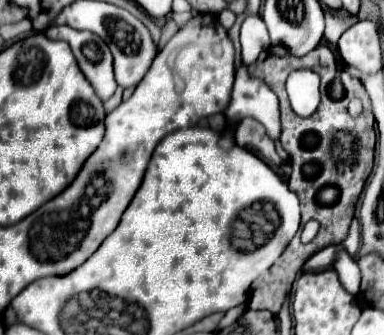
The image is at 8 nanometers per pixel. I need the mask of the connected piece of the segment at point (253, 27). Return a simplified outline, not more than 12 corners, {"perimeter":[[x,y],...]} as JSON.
{"perimeter":[[248,16],[240,28],[242,62],[252,64],[270,48],[260,16]]}

